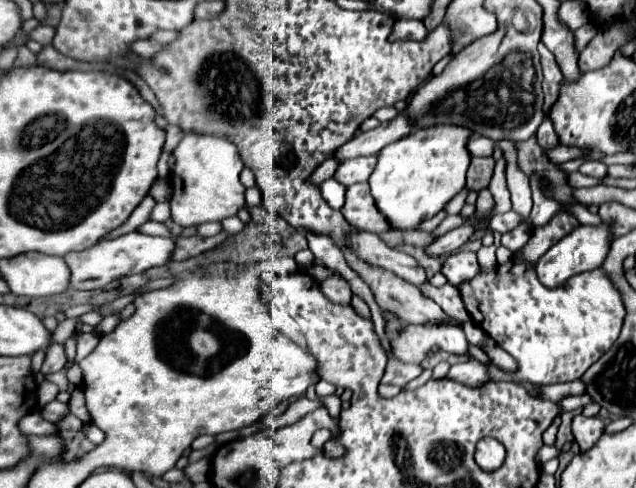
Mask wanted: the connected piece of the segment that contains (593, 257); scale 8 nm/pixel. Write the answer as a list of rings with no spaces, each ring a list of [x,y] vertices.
[[[602,223],[600,227],[590,227],[590,225],[580,225],[576,227],[570,235],[566,235],[564,239],[560,239],[556,245],[552,245],[536,263],[536,273],[538,279],[544,287],[560,287],[562,283],[566,283],[570,277],[584,273],[584,271],[592,271],[596,267],[602,265],[602,261],[606,259],[608,253],[608,235],[610,235],[610,227],[606,223]]]

